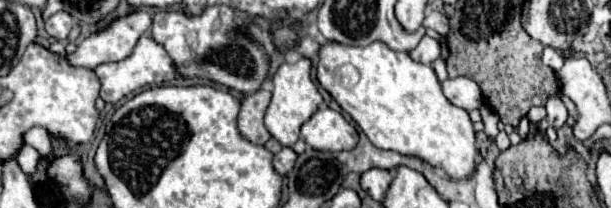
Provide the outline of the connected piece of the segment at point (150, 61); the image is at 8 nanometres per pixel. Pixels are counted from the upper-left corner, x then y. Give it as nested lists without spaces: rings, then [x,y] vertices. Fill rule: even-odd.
[[[149,35],[141,37],[141,41],[137,43],[135,51],[125,61],[103,63],[103,65],[99,65],[95,69],[95,75],[101,81],[101,99],[105,103],[117,103],[119,99],[127,97],[127,95],[136,92],[137,89],[141,89],[144,86],[161,84],[163,81],[177,79],[177,71],[173,69],[173,63],[169,61],[169,55]]]

